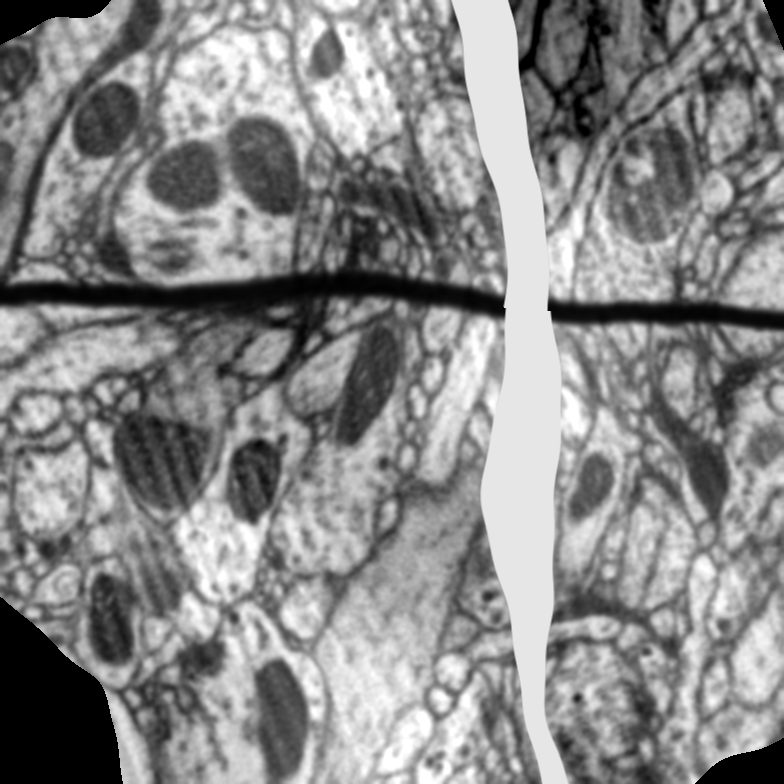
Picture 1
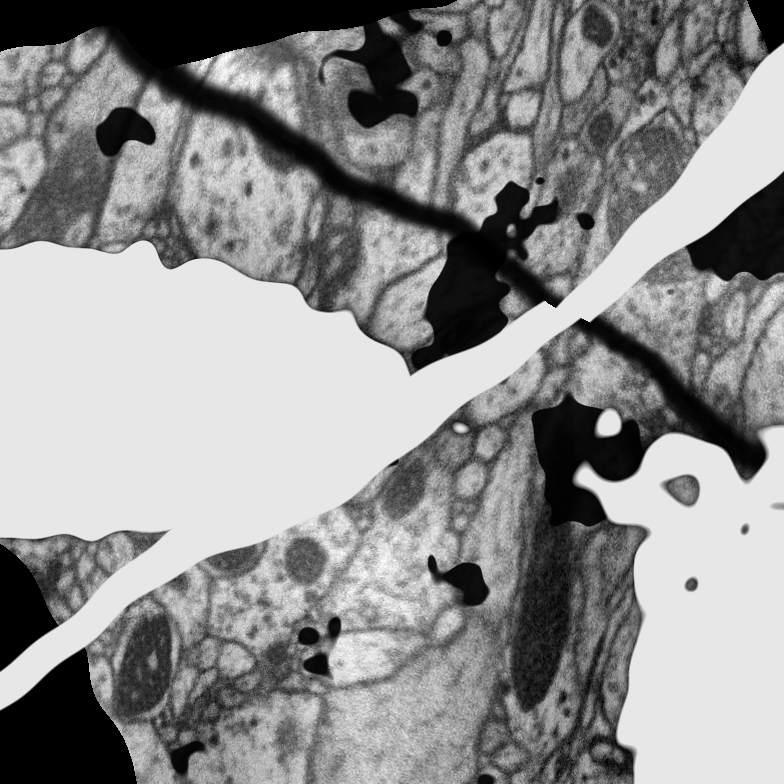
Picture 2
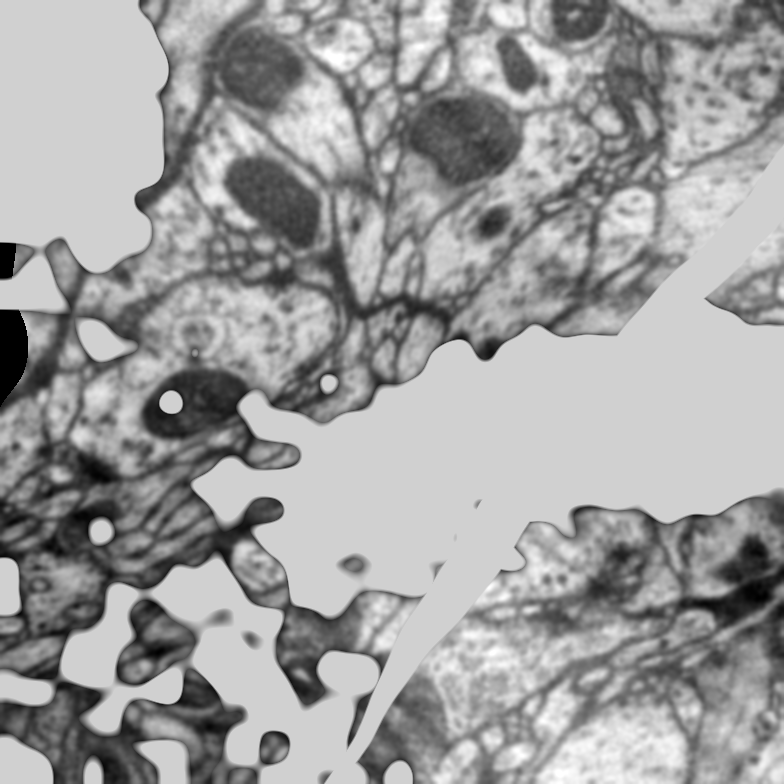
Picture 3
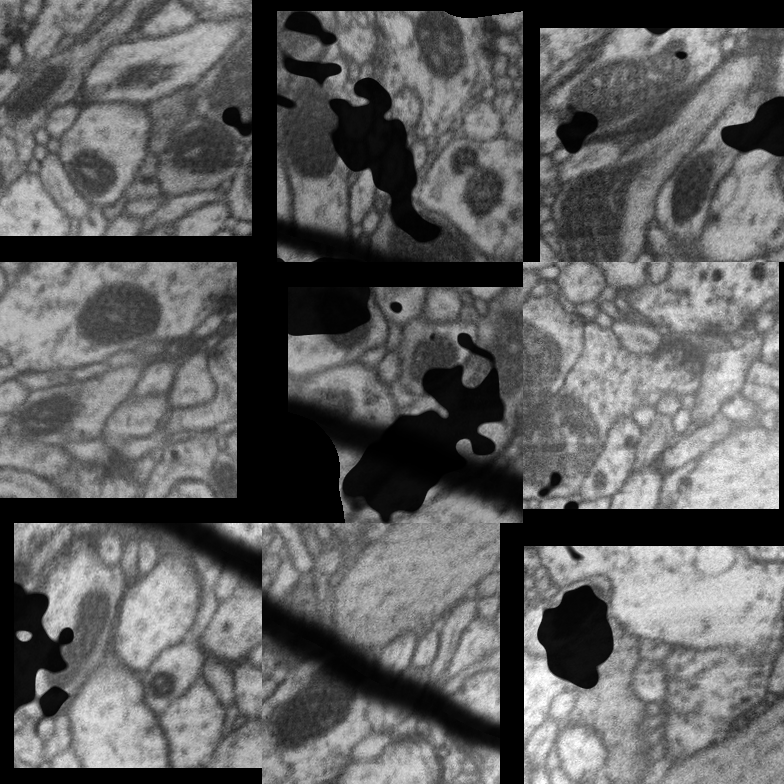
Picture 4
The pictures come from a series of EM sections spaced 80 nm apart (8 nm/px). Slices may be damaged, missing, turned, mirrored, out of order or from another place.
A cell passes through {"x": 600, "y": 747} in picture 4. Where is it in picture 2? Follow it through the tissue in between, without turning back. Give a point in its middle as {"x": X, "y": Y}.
{"x": 234, "y": 660}

